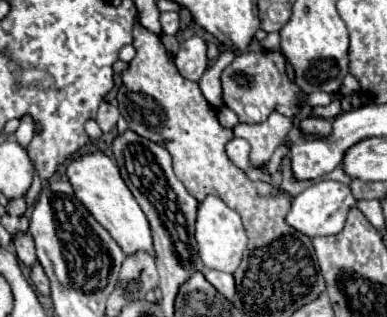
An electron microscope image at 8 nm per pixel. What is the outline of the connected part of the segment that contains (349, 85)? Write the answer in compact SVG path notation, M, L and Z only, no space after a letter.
M346 75L344 77L344 83L342 83L342 89L340 89L340 93L342 95L350 95L350 93L358 93L360 91L360 83L358 83L358 79L354 77L354 75Z

